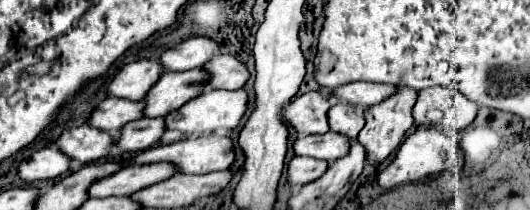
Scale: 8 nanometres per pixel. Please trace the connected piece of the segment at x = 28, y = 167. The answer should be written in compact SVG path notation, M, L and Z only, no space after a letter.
M50 146L34 152L28 160L24 160L18 166L18 176L26 182L54 180L64 172L68 172L70 166L72 166L72 160L66 158L56 146Z

